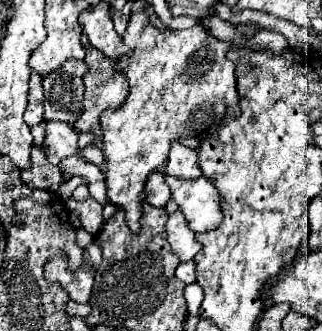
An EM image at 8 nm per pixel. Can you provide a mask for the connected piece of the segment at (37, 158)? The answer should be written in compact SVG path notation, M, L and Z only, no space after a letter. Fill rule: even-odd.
M44 145L32 147L32 165L28 169L22 169L22 179L32 189L46 189L46 191L58 191L62 173L56 167L46 167L48 159L44 157Z

